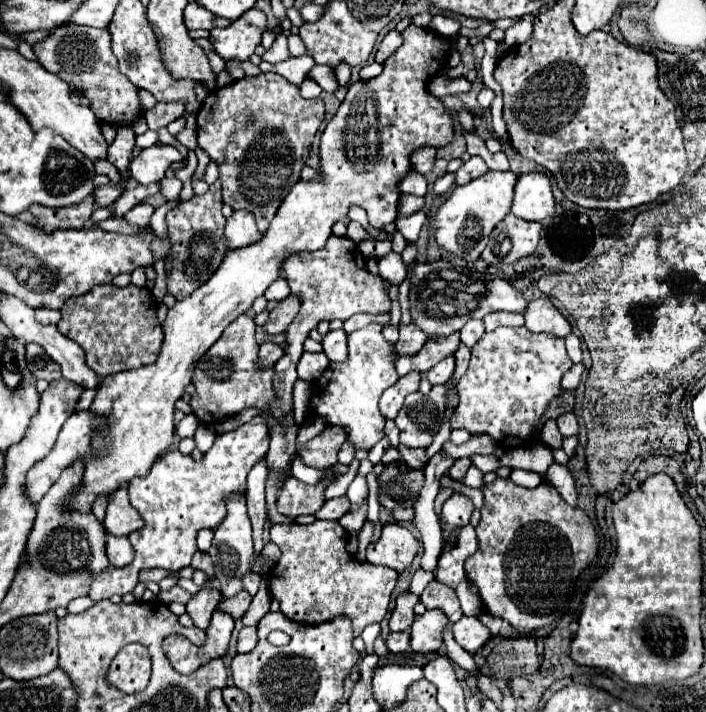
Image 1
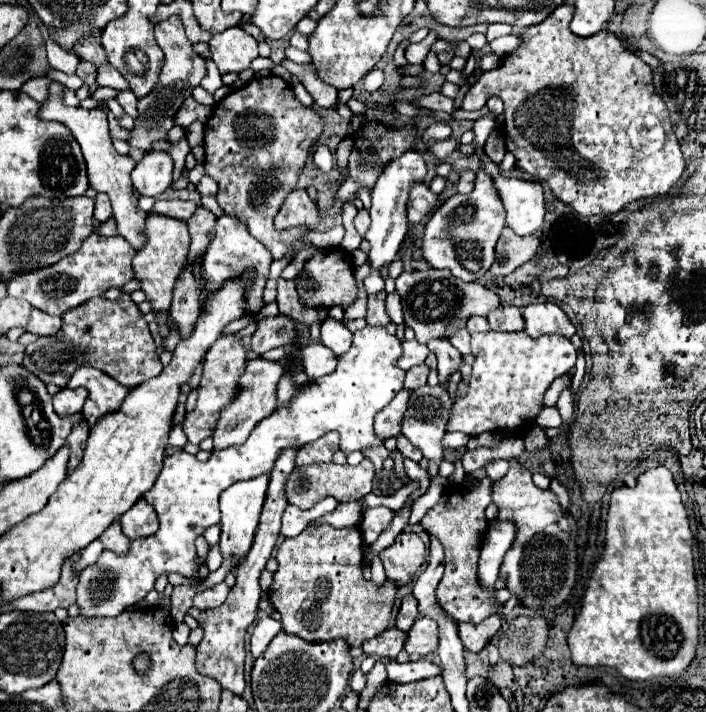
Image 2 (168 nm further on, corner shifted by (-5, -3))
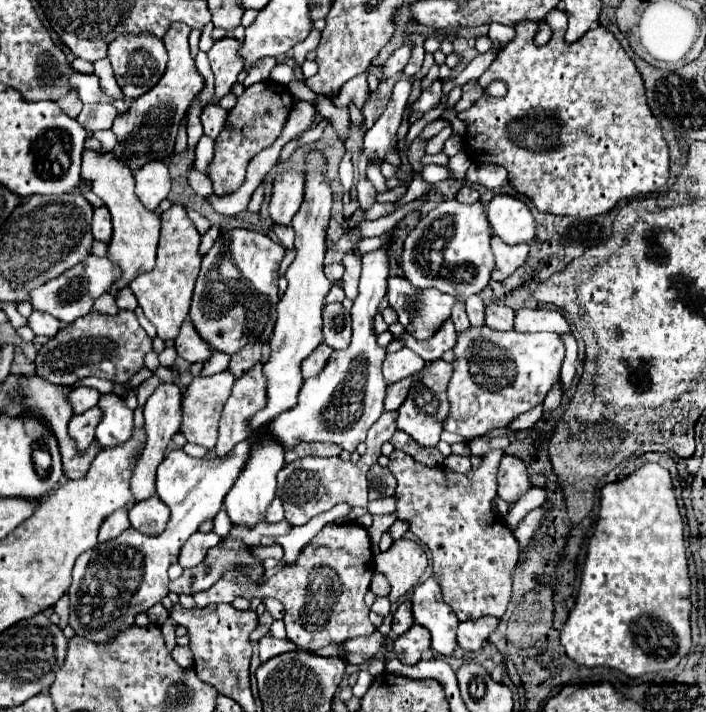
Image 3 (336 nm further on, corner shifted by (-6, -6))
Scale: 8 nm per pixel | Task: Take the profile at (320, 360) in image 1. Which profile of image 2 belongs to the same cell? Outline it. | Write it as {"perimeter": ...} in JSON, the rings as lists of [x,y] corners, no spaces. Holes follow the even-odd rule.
{"perimeter":[[[323,344],[305,346],[301,358],[303,358],[303,368],[305,368],[305,374],[309,376],[309,380],[327,376],[337,366],[337,356]]]}

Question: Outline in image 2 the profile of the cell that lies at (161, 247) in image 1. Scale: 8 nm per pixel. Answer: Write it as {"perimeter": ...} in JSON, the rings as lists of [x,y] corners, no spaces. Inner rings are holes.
{"perimeter":[[[147,216],[145,224],[145,244],[141,250],[137,250],[137,256],[133,258],[133,268],[135,268],[135,278],[139,278],[141,290],[145,292],[147,300],[153,304],[153,312],[157,312],[159,318],[159,332],[161,336],[169,334],[169,304],[171,304],[171,294],[175,280],[181,272],[181,268],[187,262],[187,252],[189,252],[189,232],[187,224],[169,216]]]}

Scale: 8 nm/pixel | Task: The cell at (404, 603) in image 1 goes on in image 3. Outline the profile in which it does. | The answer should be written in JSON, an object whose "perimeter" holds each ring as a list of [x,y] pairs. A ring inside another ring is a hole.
{"perimeter":[[[404,601],[404,603],[396,609],[396,613],[394,613],[392,633],[394,633],[394,635],[402,635],[402,633],[406,633],[412,625],[414,625],[412,607],[410,607],[410,601]]]}

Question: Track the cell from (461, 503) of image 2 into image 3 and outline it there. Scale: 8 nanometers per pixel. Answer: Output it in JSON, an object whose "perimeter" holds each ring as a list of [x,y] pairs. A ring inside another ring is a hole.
{"perimeter":[[[394,449],[390,455],[388,469],[398,481],[394,499],[396,499],[396,511],[394,515],[410,525],[410,531],[420,539],[432,553],[432,567],[434,567],[434,577],[442,589],[444,601],[452,607],[456,617],[460,621],[470,621],[470,619],[480,619],[486,615],[502,619],[510,601],[510,591],[512,591],[512,569],[518,563],[519,551],[518,543],[514,533],[506,527],[504,517],[496,515],[492,511],[492,501],[496,499],[496,473],[498,473],[498,463],[502,459],[504,451],[494,449],[488,451],[482,457],[482,463],[478,469],[472,469],[468,475],[450,471],[448,467],[424,467],[416,459],[412,459],[408,453]]]}

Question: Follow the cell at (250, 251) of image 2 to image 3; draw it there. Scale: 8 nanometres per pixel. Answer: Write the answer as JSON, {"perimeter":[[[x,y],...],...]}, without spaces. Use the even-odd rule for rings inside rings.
{"perimeter":[[[232,229],[218,237],[214,247],[202,259],[202,269],[196,281],[192,307],[190,307],[190,321],[198,335],[214,349],[228,355],[234,355],[248,343],[268,343],[274,323],[276,323],[276,303],[278,303],[278,269],[280,261],[284,259],[284,247],[276,243],[272,237],[252,231],[252,229]],[[228,259],[240,273],[218,273],[222,261]]]}

